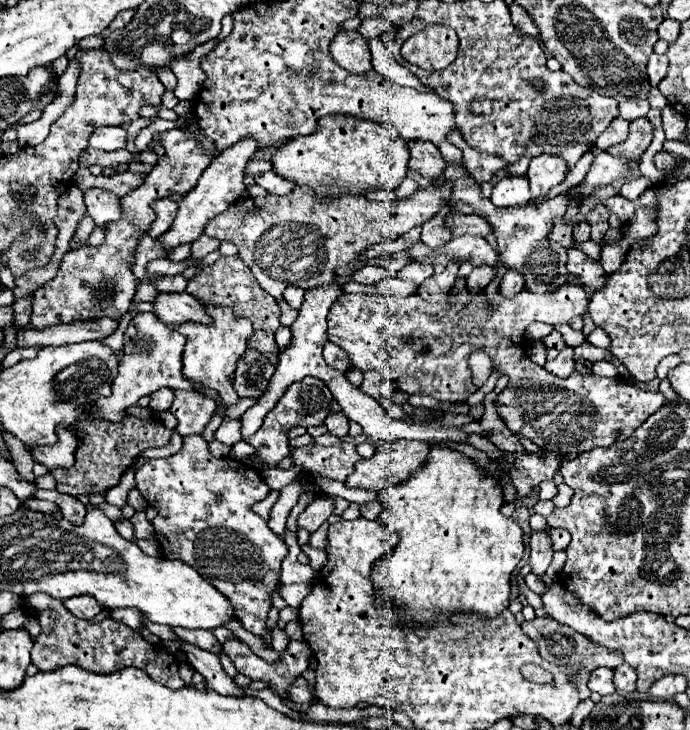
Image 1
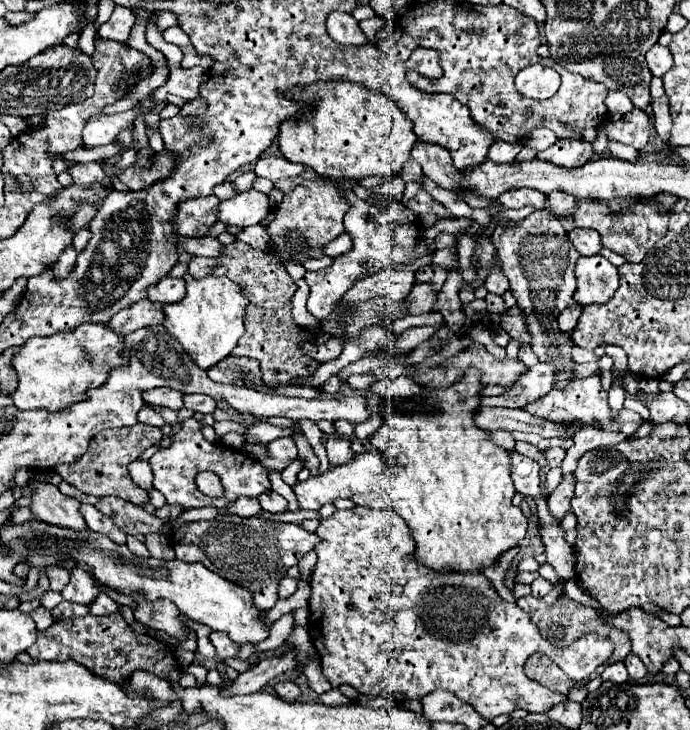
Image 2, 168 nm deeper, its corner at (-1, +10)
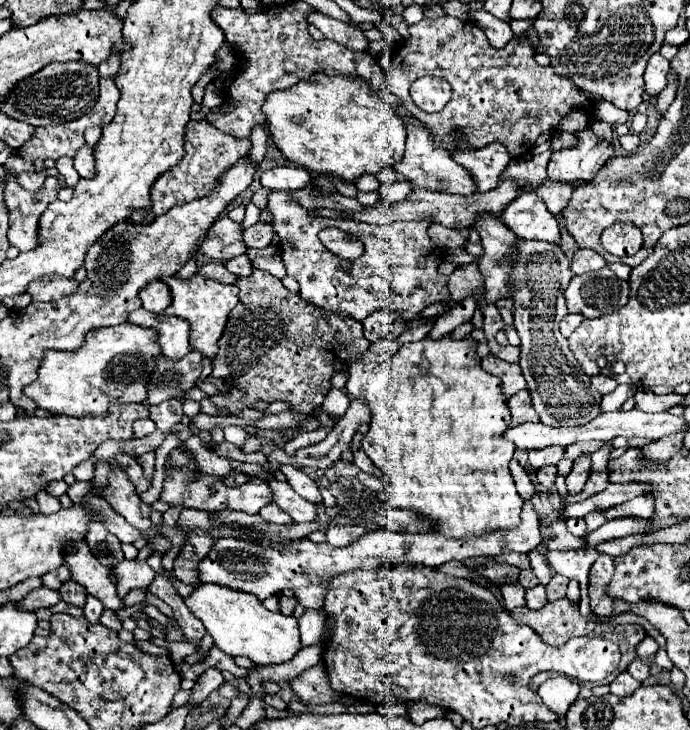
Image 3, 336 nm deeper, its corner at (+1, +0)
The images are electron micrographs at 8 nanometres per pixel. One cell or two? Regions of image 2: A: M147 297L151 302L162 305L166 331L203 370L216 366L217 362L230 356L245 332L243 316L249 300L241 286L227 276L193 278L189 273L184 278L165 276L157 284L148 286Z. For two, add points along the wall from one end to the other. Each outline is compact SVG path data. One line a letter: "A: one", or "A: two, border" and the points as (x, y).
A: two, border (184, 278), (184, 295), (178, 301), (162, 305)

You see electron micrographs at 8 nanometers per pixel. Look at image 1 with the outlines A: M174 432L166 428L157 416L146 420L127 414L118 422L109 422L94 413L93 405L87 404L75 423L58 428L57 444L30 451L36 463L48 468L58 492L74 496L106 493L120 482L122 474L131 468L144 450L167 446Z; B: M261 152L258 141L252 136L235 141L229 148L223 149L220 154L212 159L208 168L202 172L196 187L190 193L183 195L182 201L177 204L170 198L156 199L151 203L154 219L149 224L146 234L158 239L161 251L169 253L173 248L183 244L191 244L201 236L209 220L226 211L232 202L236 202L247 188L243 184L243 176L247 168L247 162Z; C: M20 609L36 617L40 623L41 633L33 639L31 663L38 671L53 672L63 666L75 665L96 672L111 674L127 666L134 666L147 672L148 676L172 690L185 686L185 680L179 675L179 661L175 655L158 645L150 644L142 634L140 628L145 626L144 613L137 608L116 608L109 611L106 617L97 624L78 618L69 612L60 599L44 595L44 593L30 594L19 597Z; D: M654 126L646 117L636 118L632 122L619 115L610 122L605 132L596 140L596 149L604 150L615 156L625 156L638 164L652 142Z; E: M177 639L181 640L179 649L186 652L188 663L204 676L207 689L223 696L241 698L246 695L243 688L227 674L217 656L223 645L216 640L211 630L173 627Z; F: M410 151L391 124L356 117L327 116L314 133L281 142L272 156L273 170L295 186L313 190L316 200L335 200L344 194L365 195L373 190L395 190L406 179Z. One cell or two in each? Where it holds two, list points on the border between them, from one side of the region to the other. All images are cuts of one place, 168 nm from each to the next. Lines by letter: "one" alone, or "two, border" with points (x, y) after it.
A: two, border (73, 424), (74, 435), (78, 441), (73, 463), (69, 467), (59, 466), (49, 471)
B: two, border (179, 204), (168, 229), (158, 238)
C: two, border (109, 617), (111, 616), (132, 629), (138, 630)
D: two, border (630, 122), (629, 132), (625, 139), (615, 145), (611, 145), (607, 149)
E: two, border (181, 641), (191, 642), (203, 649), (212, 651), (216, 655)
F: one

